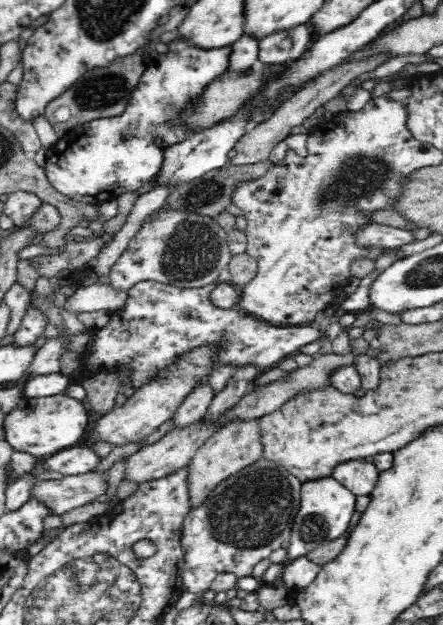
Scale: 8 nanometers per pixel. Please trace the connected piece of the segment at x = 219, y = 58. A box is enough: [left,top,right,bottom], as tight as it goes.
[44,34,232,205]

